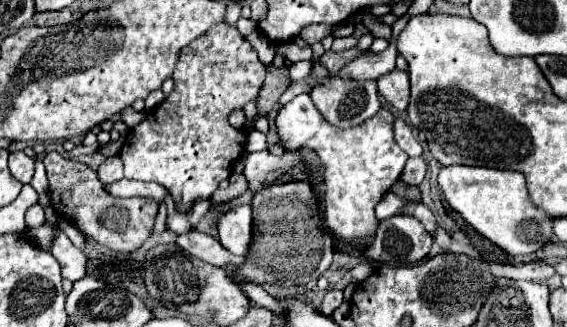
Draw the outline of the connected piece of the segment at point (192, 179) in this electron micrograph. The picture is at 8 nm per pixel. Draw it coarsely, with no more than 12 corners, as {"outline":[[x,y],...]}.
{"outline":[[223,22],[181,50],[173,92],[131,128],[125,178],[177,210],[245,152],[231,110],[267,68]]}

